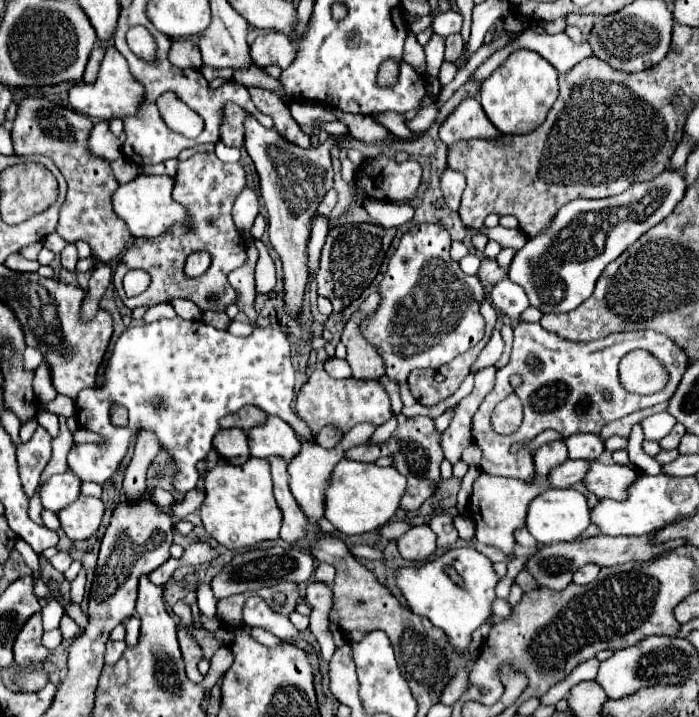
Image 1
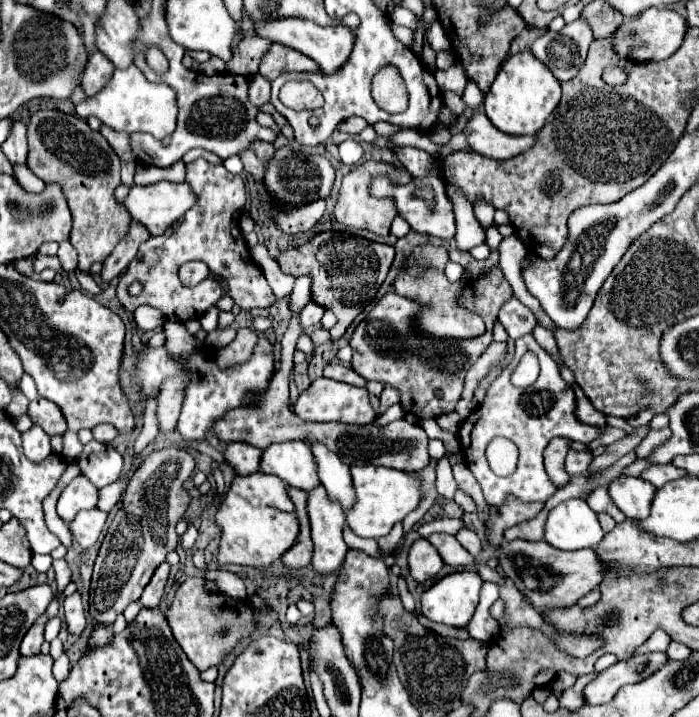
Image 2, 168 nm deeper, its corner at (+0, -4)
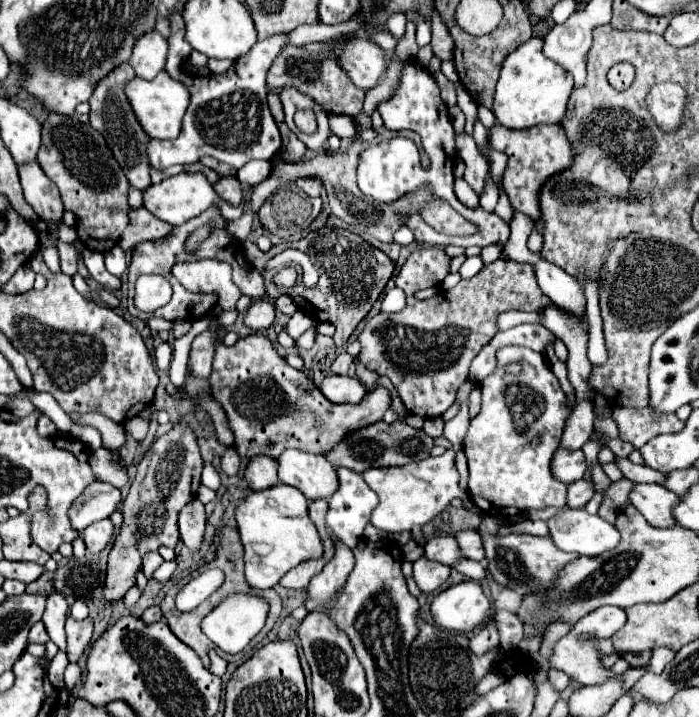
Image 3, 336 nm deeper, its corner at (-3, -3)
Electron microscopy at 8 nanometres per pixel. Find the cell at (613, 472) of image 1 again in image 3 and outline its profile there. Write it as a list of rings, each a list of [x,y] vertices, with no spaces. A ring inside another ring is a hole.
[[[636,483],[628,495],[628,501],[646,517],[654,527],[672,527],[672,507],[678,501],[678,495],[656,483]]]

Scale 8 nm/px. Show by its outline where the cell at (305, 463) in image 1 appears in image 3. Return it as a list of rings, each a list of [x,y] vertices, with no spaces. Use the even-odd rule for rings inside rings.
[[[336,537],[332,539],[334,539],[334,557],[324,565],[322,573],[312,577],[308,585],[308,601],[304,605],[308,611],[322,609],[324,603],[342,589],[350,571],[354,569],[352,549],[348,549],[348,545],[340,545]]]

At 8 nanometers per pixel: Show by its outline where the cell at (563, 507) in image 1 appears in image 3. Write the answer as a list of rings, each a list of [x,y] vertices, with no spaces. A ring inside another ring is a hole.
[[[564,509],[560,513],[556,513],[550,521],[548,521],[548,529],[550,529],[550,537],[554,541],[554,545],[558,545],[562,551],[572,551],[578,555],[600,555],[604,551],[610,551],[618,545],[620,541],[620,533],[614,525],[610,525],[608,521],[604,521],[598,515],[590,515],[586,509]]]

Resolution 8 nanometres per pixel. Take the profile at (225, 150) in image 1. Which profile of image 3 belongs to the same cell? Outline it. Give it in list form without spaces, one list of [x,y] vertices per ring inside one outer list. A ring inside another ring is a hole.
[[[248,161],[246,165],[238,169],[236,177],[240,179],[240,183],[252,187],[252,185],[262,183],[270,175],[270,169],[272,169],[270,161]]]

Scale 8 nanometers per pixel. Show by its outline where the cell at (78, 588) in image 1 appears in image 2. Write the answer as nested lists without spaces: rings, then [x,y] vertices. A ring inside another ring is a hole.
[[[75,592],[73,596],[67,596],[63,600],[63,610],[65,610],[65,624],[67,624],[67,632],[81,636],[85,630],[85,614],[83,614],[83,604],[81,604],[81,596],[79,592]]]

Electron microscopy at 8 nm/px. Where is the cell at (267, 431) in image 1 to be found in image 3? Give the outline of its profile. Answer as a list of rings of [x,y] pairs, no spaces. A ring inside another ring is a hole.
[[[286,449],[276,461],[278,479],[300,489],[306,499],[328,499],[338,487],[336,469],[322,455]]]

